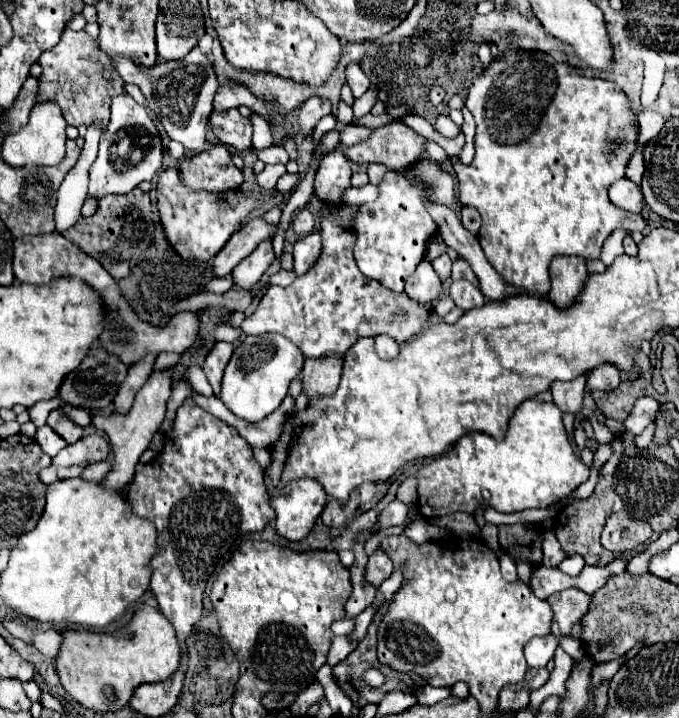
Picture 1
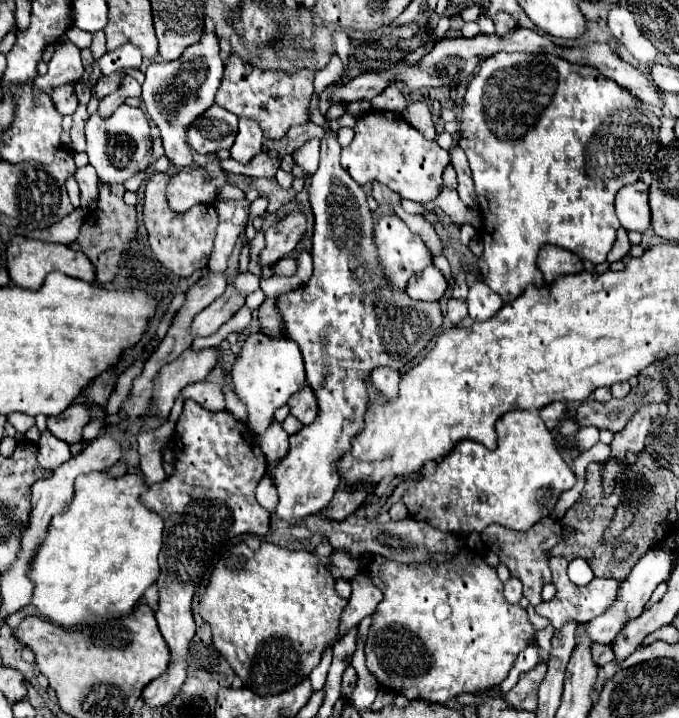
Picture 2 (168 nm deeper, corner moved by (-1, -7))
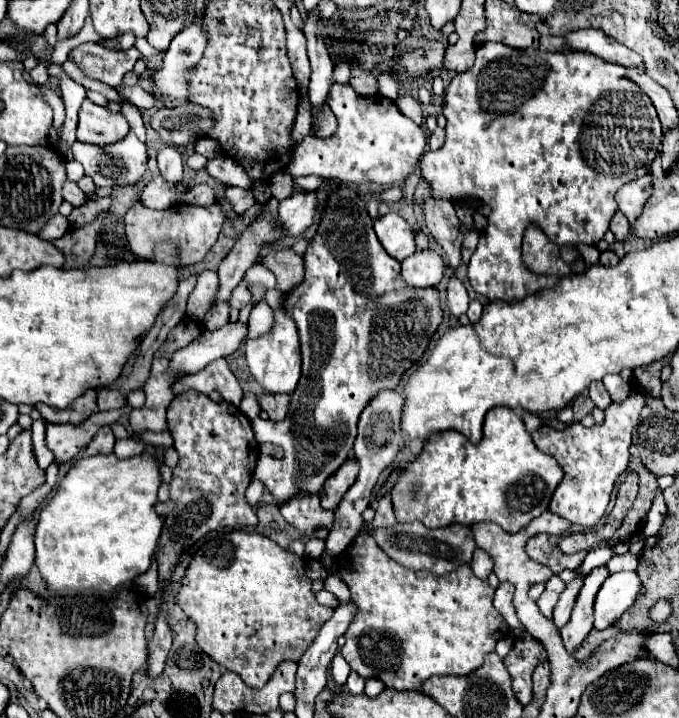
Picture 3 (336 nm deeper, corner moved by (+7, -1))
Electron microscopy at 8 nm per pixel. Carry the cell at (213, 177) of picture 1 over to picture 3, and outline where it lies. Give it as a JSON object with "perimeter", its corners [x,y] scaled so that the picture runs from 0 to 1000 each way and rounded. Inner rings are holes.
{"perimeter":[[[230,247],[224,249],[209,272],[206,272],[206,283],[215,286],[218,291],[247,291],[253,286],[259,286],[259,277],[274,266],[271,258],[259,258],[259,263],[242,258],[242,249],[239,247]]]}

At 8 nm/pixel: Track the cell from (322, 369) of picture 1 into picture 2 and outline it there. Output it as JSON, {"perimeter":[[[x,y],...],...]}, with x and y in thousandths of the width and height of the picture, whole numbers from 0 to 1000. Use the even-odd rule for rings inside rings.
{"perimeter":[[[451,536],[436,550],[430,550],[424,564],[427,564],[427,575],[436,584],[442,584],[448,592],[457,592],[468,581],[468,558],[457,536]]]}

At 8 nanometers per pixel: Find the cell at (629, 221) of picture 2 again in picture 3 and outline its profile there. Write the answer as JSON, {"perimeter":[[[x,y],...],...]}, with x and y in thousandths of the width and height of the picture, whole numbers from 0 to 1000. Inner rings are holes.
{"perimeter":[[[948,244],[943,249],[928,252],[925,258],[913,260],[907,269],[910,291],[925,302],[925,308],[937,308],[937,302],[946,297],[946,288],[960,272],[960,247]]]}

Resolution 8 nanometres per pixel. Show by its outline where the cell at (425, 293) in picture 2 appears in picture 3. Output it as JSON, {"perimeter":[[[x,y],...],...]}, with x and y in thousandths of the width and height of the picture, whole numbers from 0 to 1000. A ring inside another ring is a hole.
{"perimeter":[[[613,350],[592,364],[592,386],[607,400],[639,400],[654,386],[654,361],[633,350]]]}

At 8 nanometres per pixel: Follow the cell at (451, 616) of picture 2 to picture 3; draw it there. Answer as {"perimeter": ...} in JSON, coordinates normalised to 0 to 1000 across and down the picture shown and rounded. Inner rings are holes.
{"perimeter":[[[545,742],[527,745],[518,759],[492,779],[492,787],[498,804],[513,815],[518,840],[524,843],[524,857],[507,882],[510,898],[501,909],[518,935],[539,946],[554,943],[566,948],[568,957],[619,962],[619,951],[636,940],[689,940],[710,926],[713,912],[728,907],[730,893],[748,879],[742,859],[736,859],[725,843],[728,820],[719,809],[704,806],[692,787],[680,787],[651,804],[627,795],[601,795],[566,770]]]}

